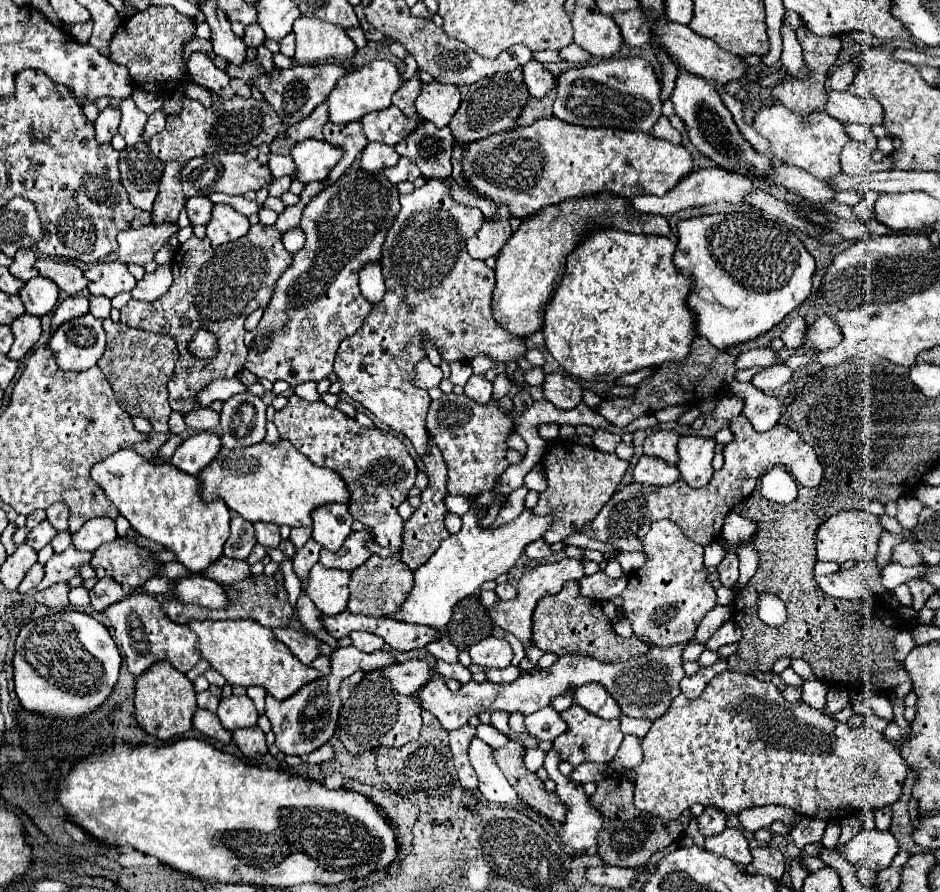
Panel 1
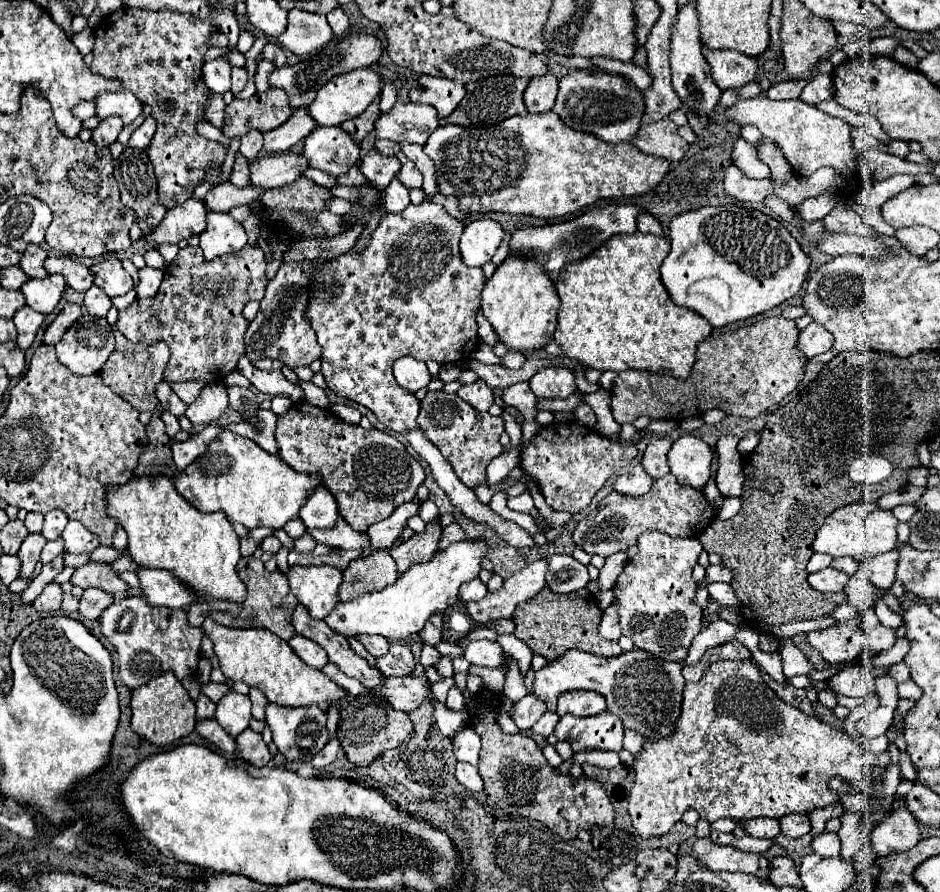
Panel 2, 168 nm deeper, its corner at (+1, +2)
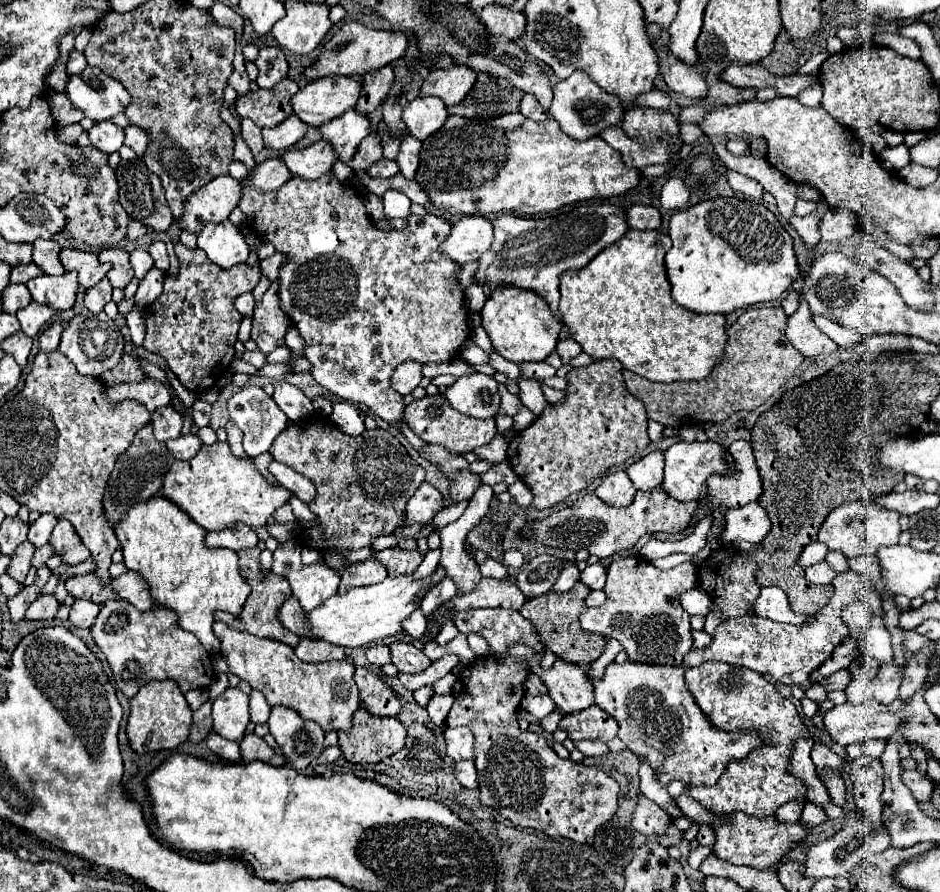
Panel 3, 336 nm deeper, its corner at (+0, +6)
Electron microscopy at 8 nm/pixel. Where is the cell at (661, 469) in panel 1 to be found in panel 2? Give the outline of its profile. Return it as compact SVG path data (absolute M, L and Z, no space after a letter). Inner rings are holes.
M635 465L633 469L629 469L627 473L623 473L617 481L615 481L615 491L625 493L625 495L643 495L645 491L649 491L653 487L653 479L645 473L645 469L641 469L639 465Z

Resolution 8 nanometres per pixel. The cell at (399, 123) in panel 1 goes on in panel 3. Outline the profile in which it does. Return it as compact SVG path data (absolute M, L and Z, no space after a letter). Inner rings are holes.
M418 97L404 107L402 121L410 127L410 135L424 141L430 133L440 129L448 117L444 101L438 97Z

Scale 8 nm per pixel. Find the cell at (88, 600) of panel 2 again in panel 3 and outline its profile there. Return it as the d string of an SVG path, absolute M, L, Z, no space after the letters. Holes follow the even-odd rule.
M76 599L74 605L70 607L70 615L68 621L74 627L92 627L96 621L96 615L100 611L100 605L94 605L88 599Z

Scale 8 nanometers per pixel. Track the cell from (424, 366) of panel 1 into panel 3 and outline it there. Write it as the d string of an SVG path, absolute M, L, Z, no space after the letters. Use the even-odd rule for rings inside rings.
M404 361L394 369L392 389L398 391L400 395L408 395L418 387L420 381L422 381L422 365L416 361Z

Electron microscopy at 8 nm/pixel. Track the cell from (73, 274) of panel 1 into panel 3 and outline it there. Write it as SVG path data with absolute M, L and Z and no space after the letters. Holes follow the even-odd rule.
M62 249L60 251L60 261L62 261L66 271L76 271L78 273L78 281L86 289L94 287L110 271L110 265L100 263L98 255L96 253L88 253L88 251Z

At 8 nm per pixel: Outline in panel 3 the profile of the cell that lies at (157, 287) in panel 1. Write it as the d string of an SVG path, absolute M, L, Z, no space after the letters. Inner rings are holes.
M156 267L150 269L148 275L140 281L138 291L136 291L136 295L134 295L136 305L140 305L140 307L152 305L152 303L158 299L158 295L162 293L162 281L164 281L164 275L162 275Z

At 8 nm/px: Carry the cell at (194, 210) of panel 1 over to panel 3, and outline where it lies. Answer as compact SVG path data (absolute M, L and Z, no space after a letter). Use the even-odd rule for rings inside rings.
M276 157L276 159L268 159L260 165L256 165L254 173L250 177L250 183L262 191L276 191L288 179L292 179L290 169L286 169L286 163L280 157Z

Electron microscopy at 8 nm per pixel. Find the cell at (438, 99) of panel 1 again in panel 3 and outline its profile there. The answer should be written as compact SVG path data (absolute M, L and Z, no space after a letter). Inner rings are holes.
M450 65L446 69L430 71L422 85L422 97L440 97L448 107L458 105L472 89L476 73L464 65Z

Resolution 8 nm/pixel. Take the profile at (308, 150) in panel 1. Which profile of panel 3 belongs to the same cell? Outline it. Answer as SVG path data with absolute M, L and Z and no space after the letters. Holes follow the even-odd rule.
M356 109L342 113L338 121L326 121L326 125L320 125L320 131L334 145L342 163L350 161L356 153L358 143L372 133L368 117L362 117Z

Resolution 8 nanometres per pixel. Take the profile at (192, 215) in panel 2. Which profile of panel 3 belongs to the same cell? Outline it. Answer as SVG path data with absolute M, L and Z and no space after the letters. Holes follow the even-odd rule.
M230 175L216 177L186 201L186 213L176 221L184 231L200 233L206 223L222 223L242 199L242 183Z

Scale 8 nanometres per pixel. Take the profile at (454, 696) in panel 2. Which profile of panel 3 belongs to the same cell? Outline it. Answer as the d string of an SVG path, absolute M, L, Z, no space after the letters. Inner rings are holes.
M434 695L434 697L430 699L426 711L428 711L430 721L432 721L434 725L442 725L442 723L444 723L446 713L450 711L450 707L452 707L452 703L454 703L452 699L454 699L452 695Z

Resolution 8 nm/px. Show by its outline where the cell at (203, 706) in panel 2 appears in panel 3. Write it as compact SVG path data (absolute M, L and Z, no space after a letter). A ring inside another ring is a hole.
M206 701L198 711L194 711L194 719L190 725L190 735L188 741L190 743L200 743L204 741L204 737L212 731L212 701Z

